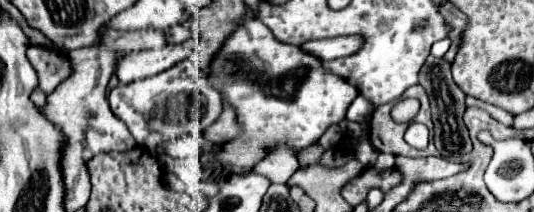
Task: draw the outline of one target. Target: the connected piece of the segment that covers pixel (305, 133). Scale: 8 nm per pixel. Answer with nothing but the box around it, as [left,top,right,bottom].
[208,19,358,169]

